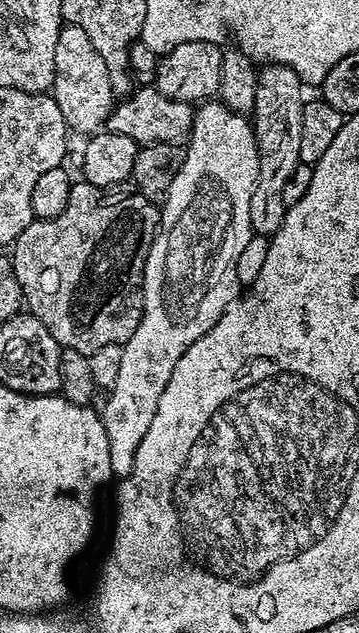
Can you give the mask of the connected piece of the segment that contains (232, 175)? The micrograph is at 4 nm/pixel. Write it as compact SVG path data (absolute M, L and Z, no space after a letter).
M208 101L204 105L205 107L201 111L199 108L198 114L195 116L193 130L186 143L184 163L178 169L178 173L174 177L174 185L170 185L170 193L162 204L160 226L148 254L148 260L144 263L144 312L140 318L140 324L122 345L124 348L122 366L118 368L118 378L114 380L114 385L107 392L108 400L105 401L104 407L102 406L106 437L110 441L110 469L113 476L116 477L123 477L130 473L130 469L134 465L134 457L138 453L138 445L142 445L142 437L146 437L146 429L150 429L150 421L154 421L154 413L158 413L158 400L162 398L162 393L166 389L166 381L170 381L170 373L174 373L174 365L178 365L178 357L182 357L182 353L186 353L186 349L190 349L190 345L194 345L194 341L198 341L198 337L210 333L209 328L213 327L212 319L216 319L216 315L220 315L220 311L224 311L226 306L235 303L242 291L242 284L238 281L238 253L242 253L242 249L246 249L246 245L254 234L250 221L250 197L256 188L260 168L256 134L249 116L231 111L228 108L231 106L227 102Z

